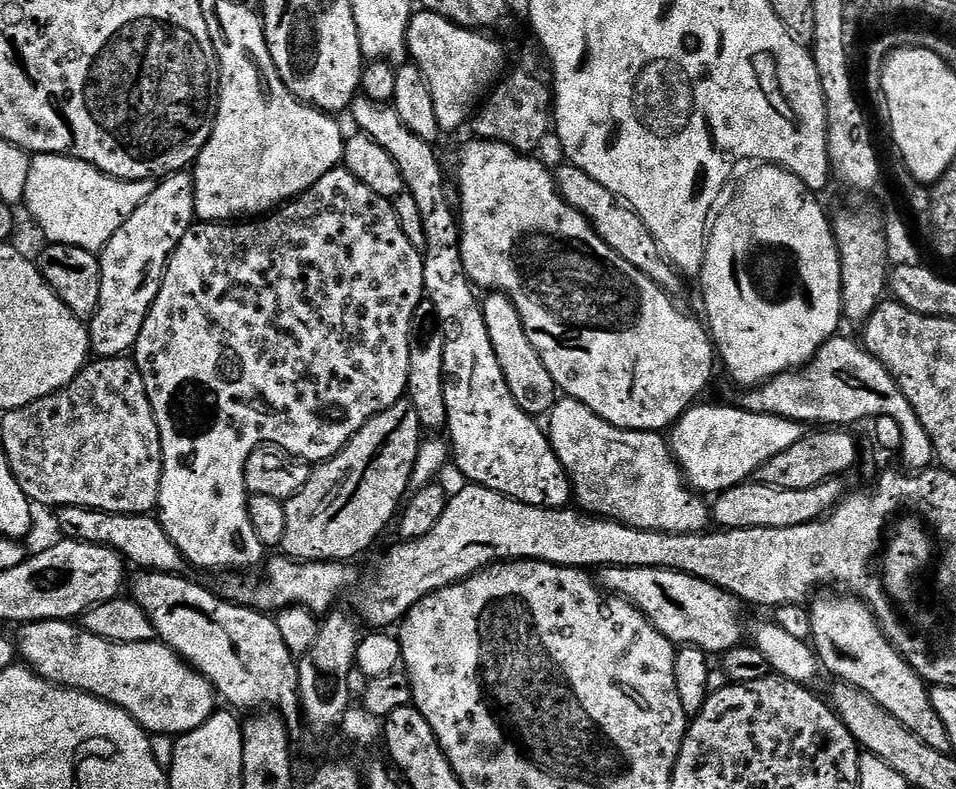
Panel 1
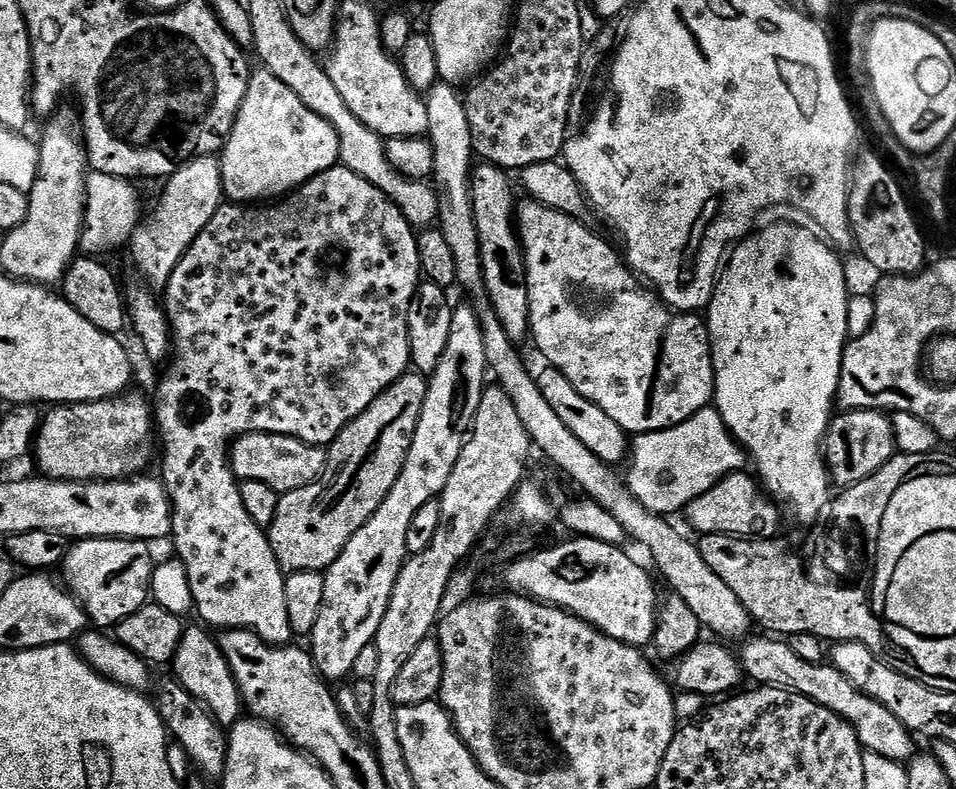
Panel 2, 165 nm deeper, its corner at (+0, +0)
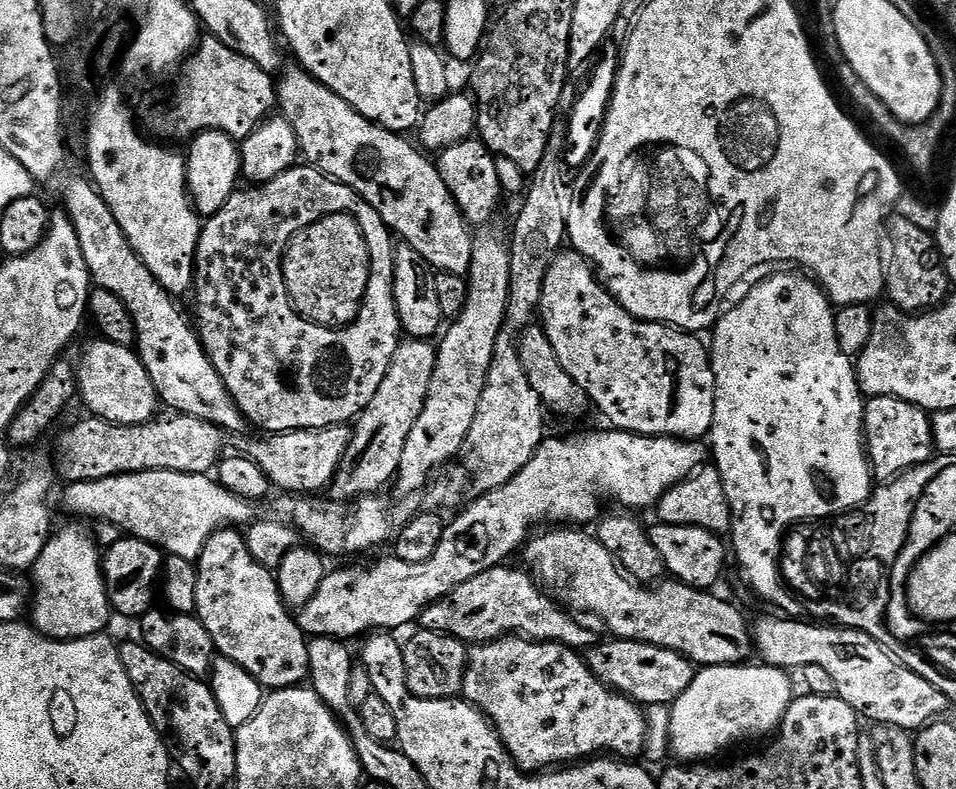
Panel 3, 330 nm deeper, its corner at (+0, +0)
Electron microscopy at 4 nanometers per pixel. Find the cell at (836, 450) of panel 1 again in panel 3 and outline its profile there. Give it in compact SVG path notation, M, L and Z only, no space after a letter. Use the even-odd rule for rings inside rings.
M889 396L871 397L864 405L864 442L873 481L877 485L894 482L904 472L934 458L931 415L905 400Z

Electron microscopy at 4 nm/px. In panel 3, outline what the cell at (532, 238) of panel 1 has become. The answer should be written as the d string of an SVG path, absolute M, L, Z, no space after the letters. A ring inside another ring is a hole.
M564 250L554 257L545 276L544 292L541 294L541 302L538 311L538 320L542 325L546 338L550 338L550 346L554 346L554 354L558 354L558 362L582 386L582 390L588 395L591 407L596 408L609 420L613 429L621 432L632 432L635 436L670 436L677 440L700 440L707 437L712 430L714 422L714 398L716 397L716 383L712 373L712 358L699 335L685 332L678 328L670 328L666 324L652 324L649 320L639 320L621 306L608 292L607 288L600 283L593 267L578 253Z

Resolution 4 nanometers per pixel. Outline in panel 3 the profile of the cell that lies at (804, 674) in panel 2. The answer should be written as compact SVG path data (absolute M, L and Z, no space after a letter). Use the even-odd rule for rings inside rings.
M556 526L536 534L541 536L533 535L522 552L525 560L523 563L530 569L533 577L538 578L545 589L560 588L561 594L568 596L567 607L573 613L581 612L576 613L581 617L593 616L608 631L609 637L618 640L637 640L643 644L668 648L671 652L685 656L696 666L713 668L723 664L742 664L753 655L750 624L744 621L743 614L734 605L727 604L720 596L712 596L716 594L711 591L691 588L679 582L641 586L625 575L610 554L610 550L606 550L606 546L602 546L595 535L588 533L587 536L584 532L587 531L577 530L572 526Z

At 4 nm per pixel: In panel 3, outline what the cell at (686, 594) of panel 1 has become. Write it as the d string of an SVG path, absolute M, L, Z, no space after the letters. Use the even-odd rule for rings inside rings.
M512 566L491 568L478 574L478 578L470 578L470 582L462 582L462 586L458 586L453 592L446 594L446 598L434 602L420 615L419 627L425 632L444 632L447 636L454 636L456 639L464 641L468 646L489 644L491 640L513 634L546 644L564 644L568 648L577 650L587 649L597 643L598 637L590 629L583 628L579 624L579 622L581 623L579 619L573 618L563 607L561 607L562 609L556 608L555 602L548 597L551 595L537 583L531 571L525 570L523 567L520 567L521 569L508 567Z

